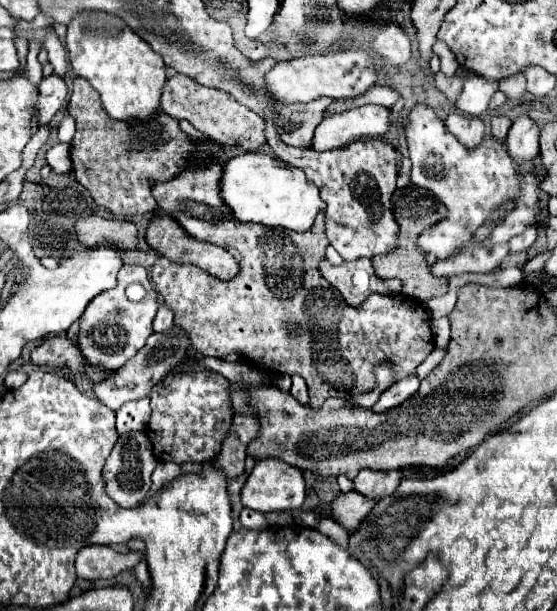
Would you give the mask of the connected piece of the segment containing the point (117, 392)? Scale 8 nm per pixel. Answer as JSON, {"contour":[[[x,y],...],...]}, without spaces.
{"contour":[[[173,326],[171,330],[165,330],[165,332],[159,332],[159,334],[153,334],[145,348],[137,352],[135,358],[131,358],[123,370],[119,372],[113,372],[107,380],[103,380],[101,384],[95,386],[95,396],[107,404],[111,410],[119,410],[125,402],[129,400],[141,400],[145,396],[149,396],[153,384],[157,384],[163,376],[167,376],[167,368],[171,368],[171,364],[175,364],[175,360],[183,360],[183,356],[187,354],[191,342],[189,342],[189,336],[187,332],[181,328],[181,326]]]}

